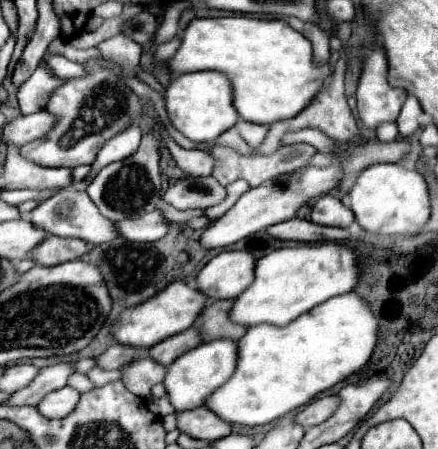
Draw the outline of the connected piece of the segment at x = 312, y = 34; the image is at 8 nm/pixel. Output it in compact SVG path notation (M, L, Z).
M285 18L285 22L289 22L297 32L301 32L311 44L313 44L313 58L317 64L327 64L329 62L329 34L325 30L321 30L315 24L309 22L301 22L297 18Z

